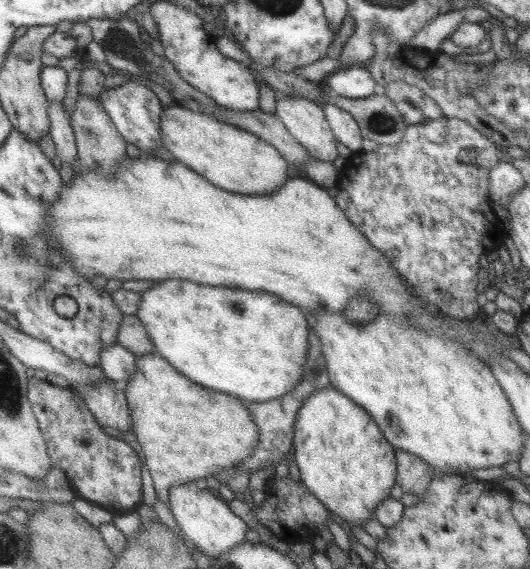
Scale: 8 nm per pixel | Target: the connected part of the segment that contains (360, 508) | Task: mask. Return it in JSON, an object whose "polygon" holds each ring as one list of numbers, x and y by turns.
{"polygon":[[326,386,312,392,300,405,293,425,292,444,294,459,298,466,300,481,307,490,328,510,349,524,361,527,364,522,374,519,374,510,378,504,389,497,391,486,396,483,395,449,385,440,375,421,360,406,354,404]]}

